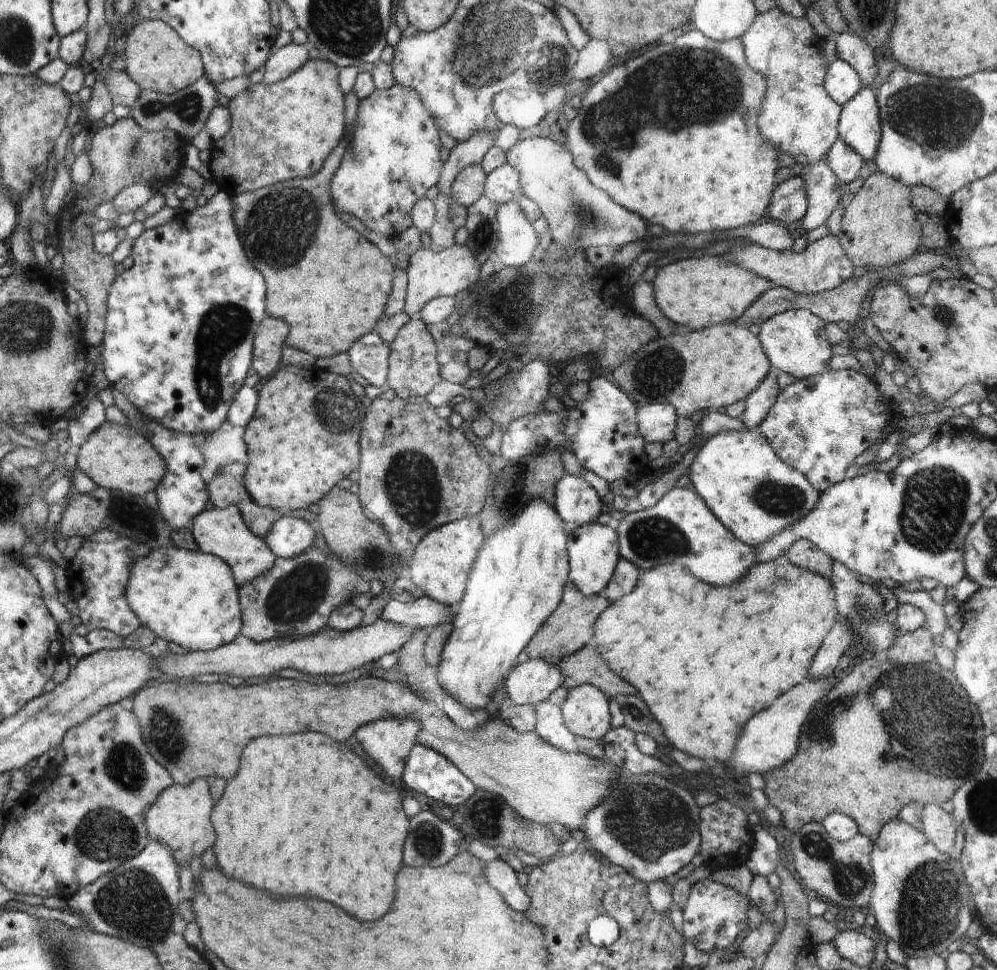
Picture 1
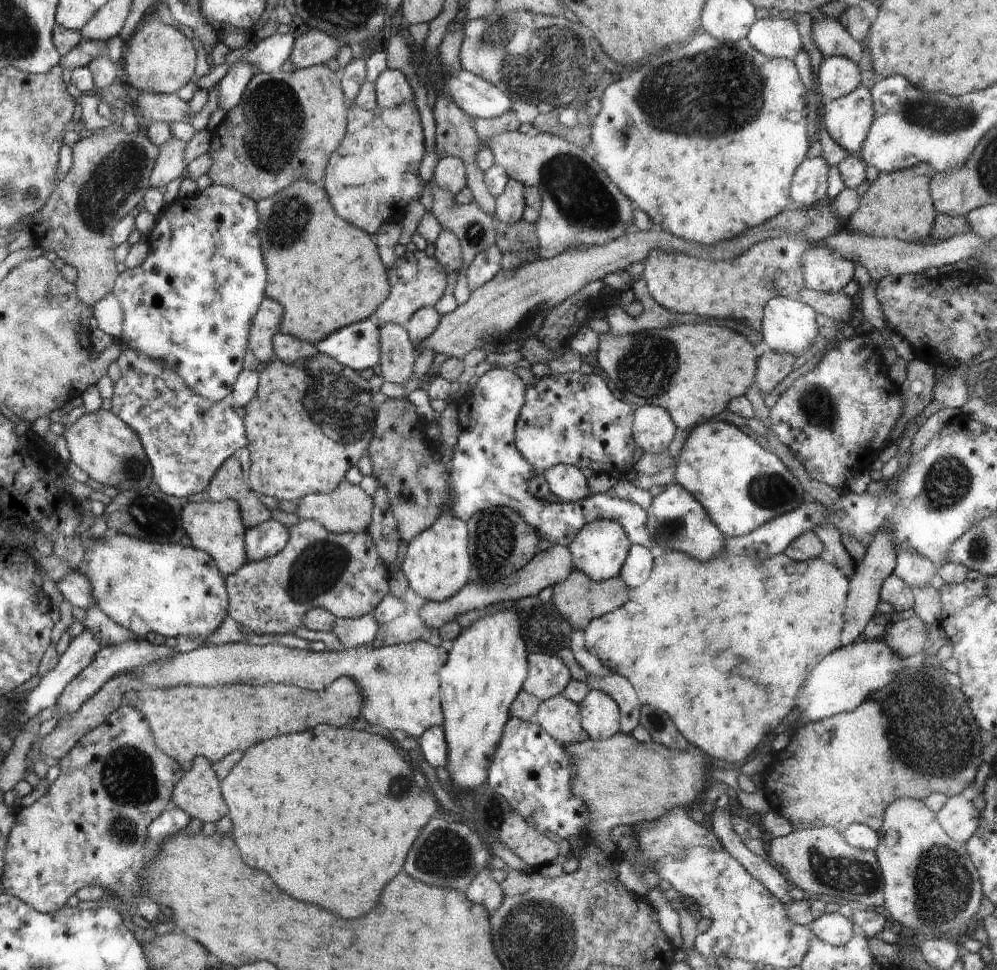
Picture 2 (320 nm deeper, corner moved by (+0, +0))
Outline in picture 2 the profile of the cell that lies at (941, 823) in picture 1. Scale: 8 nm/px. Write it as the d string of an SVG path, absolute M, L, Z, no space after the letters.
M952 795L936 813L944 832L956 842L966 842L978 828L981 804L970 802L963 795Z

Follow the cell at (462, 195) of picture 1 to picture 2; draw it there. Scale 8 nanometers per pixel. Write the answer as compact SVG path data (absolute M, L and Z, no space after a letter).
M440 157L434 168L432 183L443 191L450 191L455 195L466 188L466 164L458 157Z

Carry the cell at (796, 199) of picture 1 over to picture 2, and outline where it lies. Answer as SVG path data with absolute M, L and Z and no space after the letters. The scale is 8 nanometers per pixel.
M822 155L804 159L791 182L791 200L800 207L809 207L818 200L827 199L828 168Z

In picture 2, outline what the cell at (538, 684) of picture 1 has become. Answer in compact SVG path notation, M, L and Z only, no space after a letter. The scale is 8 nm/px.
M531 653L530 672L524 685L524 691L545 701L562 694L572 678L567 664L560 657Z

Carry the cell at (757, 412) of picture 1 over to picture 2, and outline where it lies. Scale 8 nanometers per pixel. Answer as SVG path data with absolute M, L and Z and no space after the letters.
M772 350L761 354L757 360L754 383L763 396L767 397L794 370L795 359L794 355Z

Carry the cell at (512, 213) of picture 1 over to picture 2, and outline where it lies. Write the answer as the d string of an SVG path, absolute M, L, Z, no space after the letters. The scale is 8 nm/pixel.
M511 179L507 182L506 188L497 196L495 206L495 213L500 222L511 225L523 218L526 207L525 193L526 188L518 180Z

